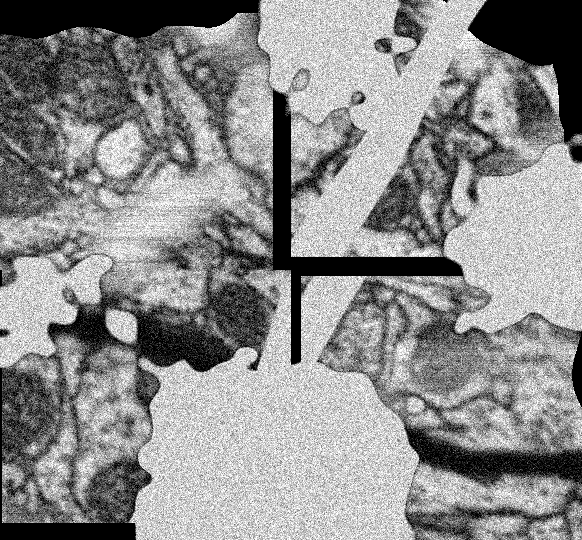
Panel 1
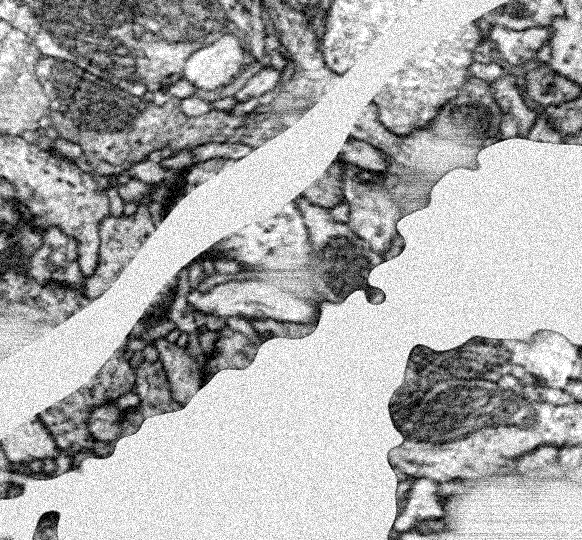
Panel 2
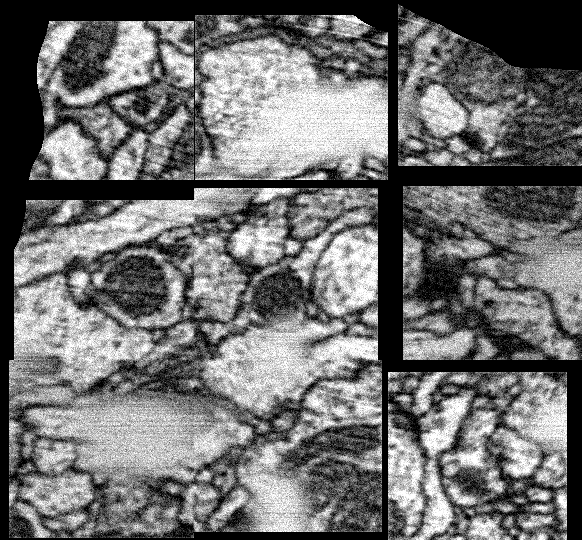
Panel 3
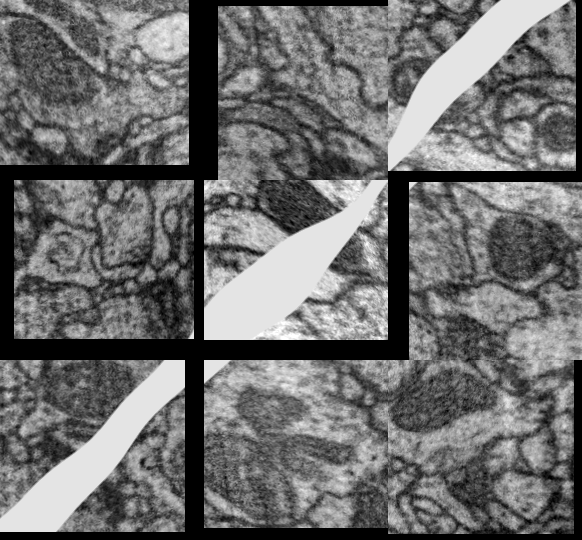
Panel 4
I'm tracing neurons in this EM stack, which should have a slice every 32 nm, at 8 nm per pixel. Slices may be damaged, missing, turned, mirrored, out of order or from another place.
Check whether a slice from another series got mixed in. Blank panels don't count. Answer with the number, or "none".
none

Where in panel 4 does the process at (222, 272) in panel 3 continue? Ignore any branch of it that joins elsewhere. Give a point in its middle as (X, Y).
(431, 255)

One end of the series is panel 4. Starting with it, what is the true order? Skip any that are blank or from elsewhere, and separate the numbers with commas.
4, 1, 2, 3

